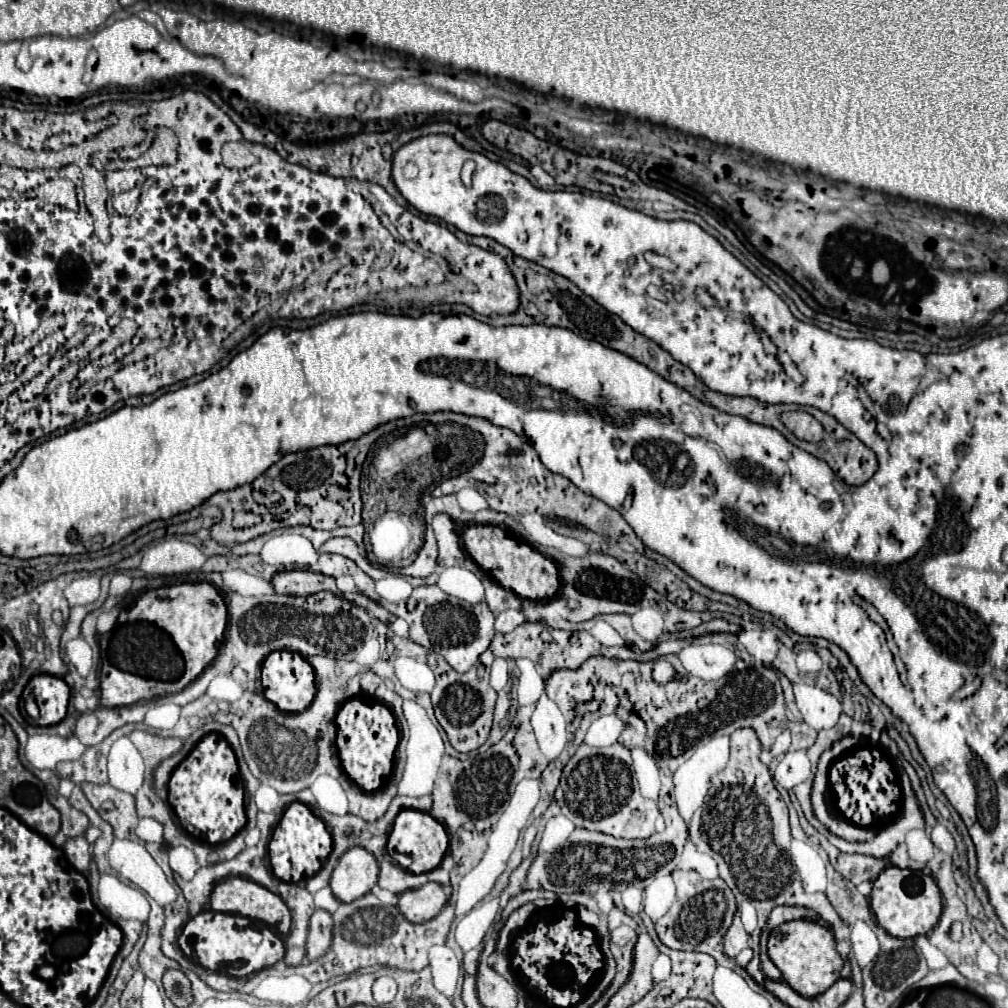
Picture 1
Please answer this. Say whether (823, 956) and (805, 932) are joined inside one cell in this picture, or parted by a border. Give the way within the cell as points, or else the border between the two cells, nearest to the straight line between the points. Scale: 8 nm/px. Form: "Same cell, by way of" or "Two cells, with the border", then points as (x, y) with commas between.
Same cell, by way of (823, 947)

